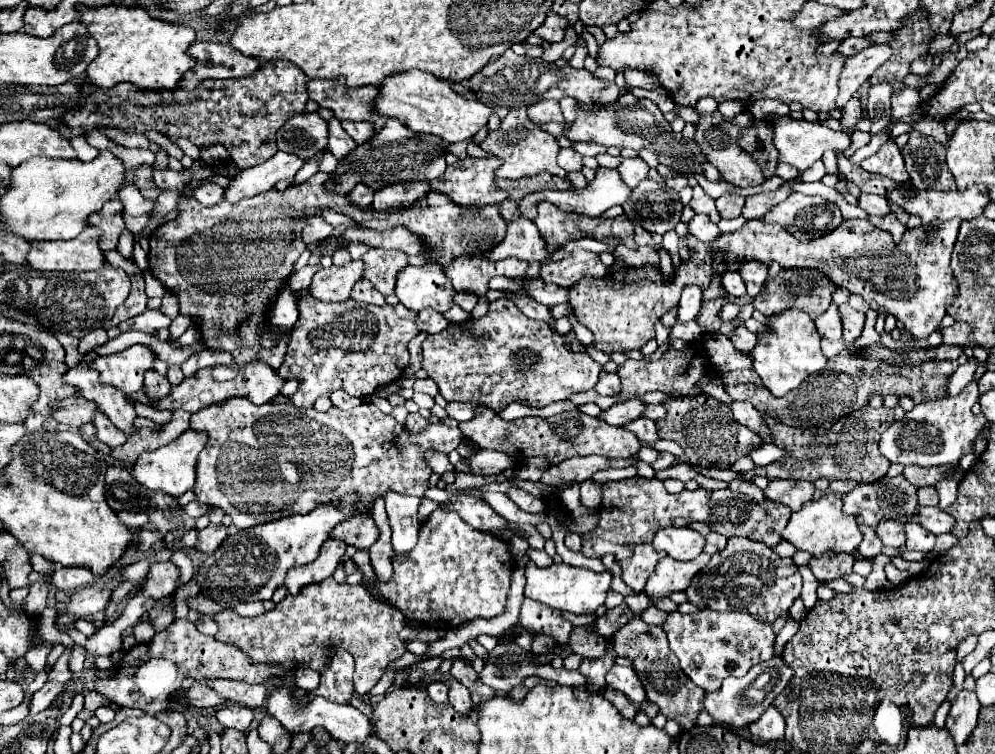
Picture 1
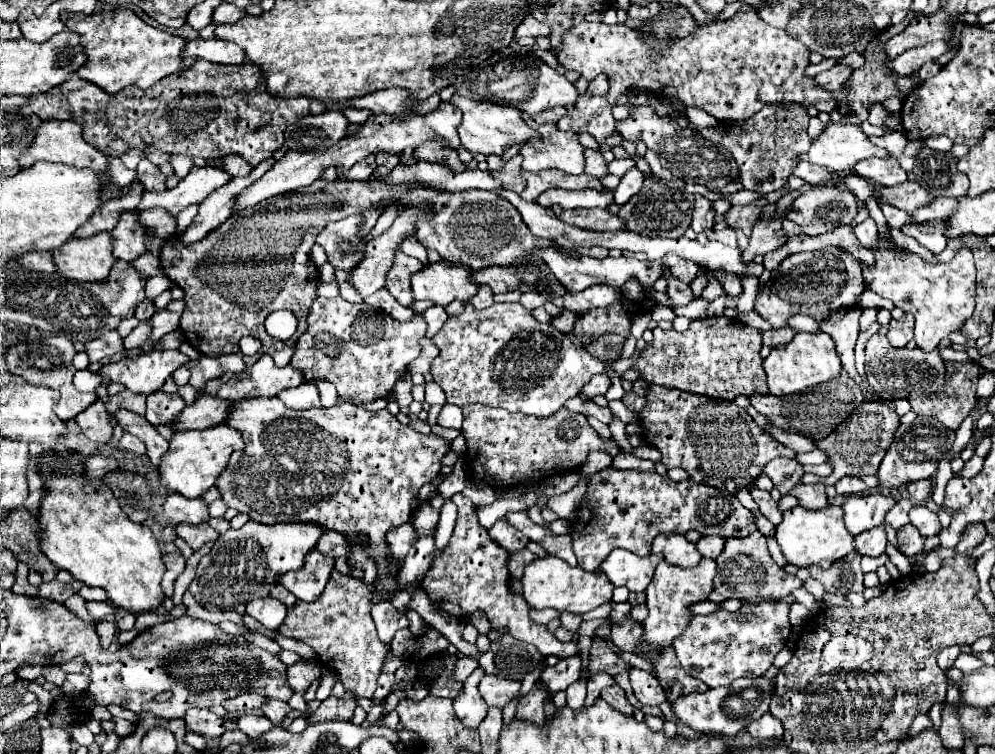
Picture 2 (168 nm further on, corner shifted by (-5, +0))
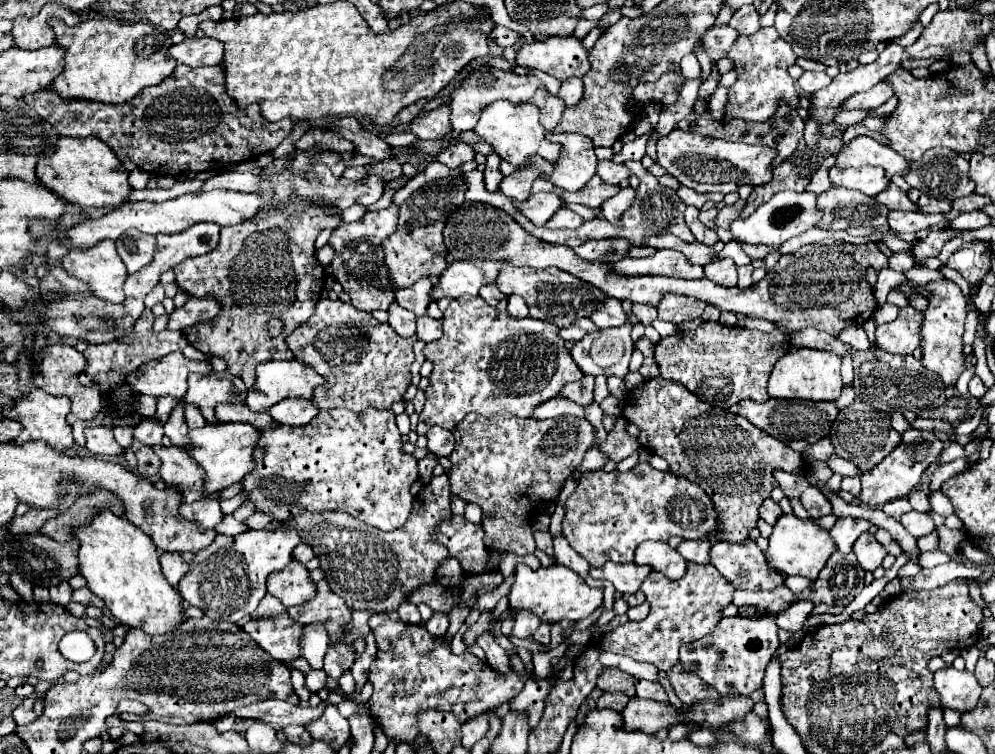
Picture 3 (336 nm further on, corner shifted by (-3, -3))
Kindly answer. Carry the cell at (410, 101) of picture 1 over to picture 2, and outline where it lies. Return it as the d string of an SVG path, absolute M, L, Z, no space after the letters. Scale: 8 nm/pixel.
M452 95L450 103L454 103L454 107L458 107L462 111L462 123L458 125L458 133L460 133L462 147L468 149L470 153L502 155L502 151L508 145L512 145L512 143L522 145L530 137L538 137L538 131L530 129L520 119L520 111L516 107L496 105L496 103L488 103L488 101L474 101L474 99L466 99L466 97L460 97L460 95Z

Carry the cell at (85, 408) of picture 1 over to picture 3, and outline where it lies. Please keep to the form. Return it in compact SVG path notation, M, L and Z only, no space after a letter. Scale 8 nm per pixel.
M98 426L98 428L86 428L84 430L86 436L86 448L92 454L108 454L108 456L116 456L122 454L122 446L114 440L112 428L110 426Z

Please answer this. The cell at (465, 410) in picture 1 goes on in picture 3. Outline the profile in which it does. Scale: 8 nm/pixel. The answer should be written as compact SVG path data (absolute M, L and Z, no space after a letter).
M440 426L430 428L428 434L426 434L426 438L428 438L426 450L430 454L434 454L434 456L448 456L450 450L454 448L454 442L456 442L454 436L452 436L452 432L448 432L448 430L440 428Z

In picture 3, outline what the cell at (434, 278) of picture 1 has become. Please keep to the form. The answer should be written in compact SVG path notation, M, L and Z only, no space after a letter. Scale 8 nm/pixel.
M452 262L440 276L440 284L432 290L432 298L478 296L480 288L496 280L504 262Z

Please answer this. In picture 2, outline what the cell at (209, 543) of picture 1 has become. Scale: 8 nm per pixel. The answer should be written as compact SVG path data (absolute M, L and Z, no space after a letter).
M200 523L200 525L180 525L180 527L176 529L176 533L178 533L178 537L182 537L194 551L198 551L204 543L218 539L218 531L212 529L208 523Z

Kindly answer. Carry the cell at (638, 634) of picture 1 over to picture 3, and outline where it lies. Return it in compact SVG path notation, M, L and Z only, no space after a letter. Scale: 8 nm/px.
M676 664L668 672L668 678L670 678L670 684L676 690L676 696L684 704L694 704L694 702L700 702L700 700L716 700L716 698L720 698L720 694L712 686L704 684L696 674L684 670L682 664Z

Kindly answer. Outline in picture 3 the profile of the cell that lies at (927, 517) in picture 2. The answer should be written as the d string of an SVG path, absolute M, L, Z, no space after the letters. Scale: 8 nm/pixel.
M908 512L900 518L900 524L906 528L906 532L910 532L914 538L922 538L930 532L934 532L934 520L930 518L930 514L922 514L922 512Z

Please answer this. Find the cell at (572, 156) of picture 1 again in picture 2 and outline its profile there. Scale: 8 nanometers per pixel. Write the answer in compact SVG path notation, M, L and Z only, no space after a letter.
M584 149L584 159L586 159L586 167L584 167L584 173L588 175L594 175L594 177L602 177L606 175L606 161L602 159L600 151L594 151L594 149Z

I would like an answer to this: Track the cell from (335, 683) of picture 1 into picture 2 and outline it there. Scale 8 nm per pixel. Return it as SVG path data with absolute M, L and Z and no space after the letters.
M346 691L342 697L330 695L320 703L320 707L308 717L310 723L316 721L348 721L354 715L354 709L358 707L358 699L354 691Z

